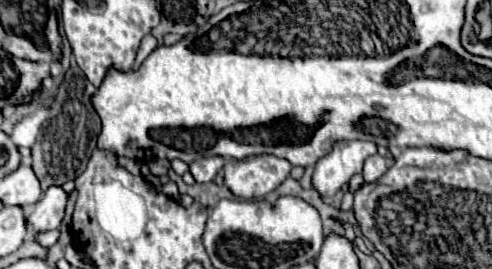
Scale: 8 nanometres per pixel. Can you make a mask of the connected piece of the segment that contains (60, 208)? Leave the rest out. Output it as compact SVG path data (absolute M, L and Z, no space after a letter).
M58 185L48 187L44 191L42 199L38 203L34 203L28 211L28 223L32 225L34 233L58 229L60 221L64 217L66 201L68 201L68 193L62 187L58 187Z

